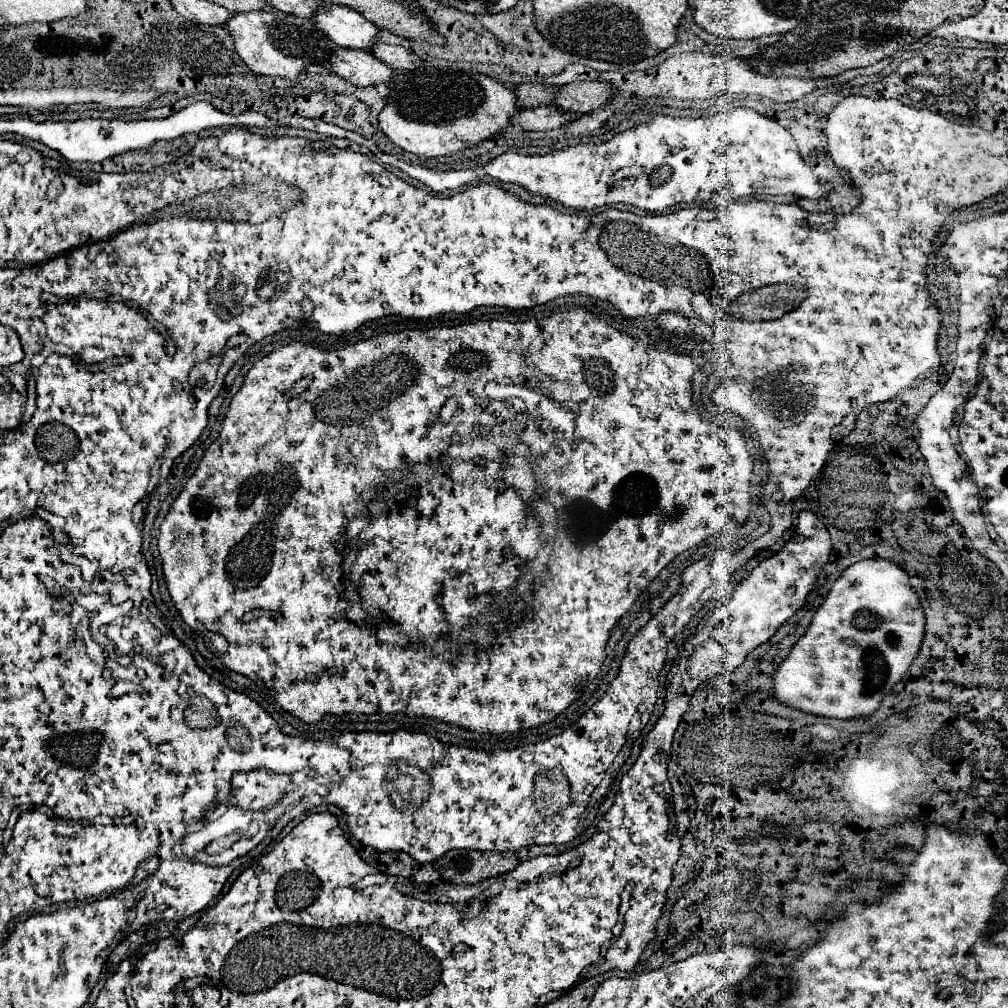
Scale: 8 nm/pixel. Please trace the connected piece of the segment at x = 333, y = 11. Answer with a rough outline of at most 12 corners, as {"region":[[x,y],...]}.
{"region":[[348,7],[312,19],[338,47],[370,51],[380,29]]}

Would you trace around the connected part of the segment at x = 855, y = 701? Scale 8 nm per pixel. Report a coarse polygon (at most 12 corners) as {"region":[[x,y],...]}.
{"region":[[848,567],[774,673],[804,713],[870,715],[924,611],[904,569]]}

